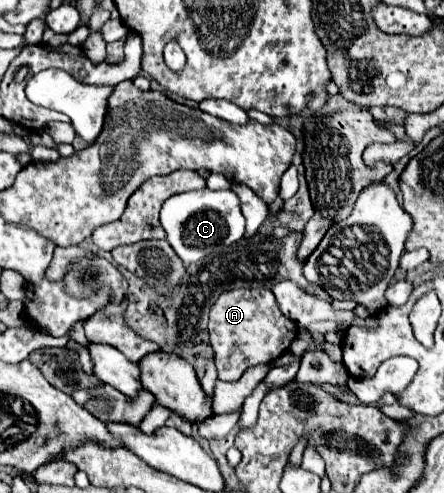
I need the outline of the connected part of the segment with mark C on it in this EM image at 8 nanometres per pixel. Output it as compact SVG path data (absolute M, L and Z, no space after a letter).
M189 191L167 199L161 207L161 225L167 233L169 245L185 265L191 265L209 253L239 241L245 235L245 217L239 207L237 195L229 191Z

